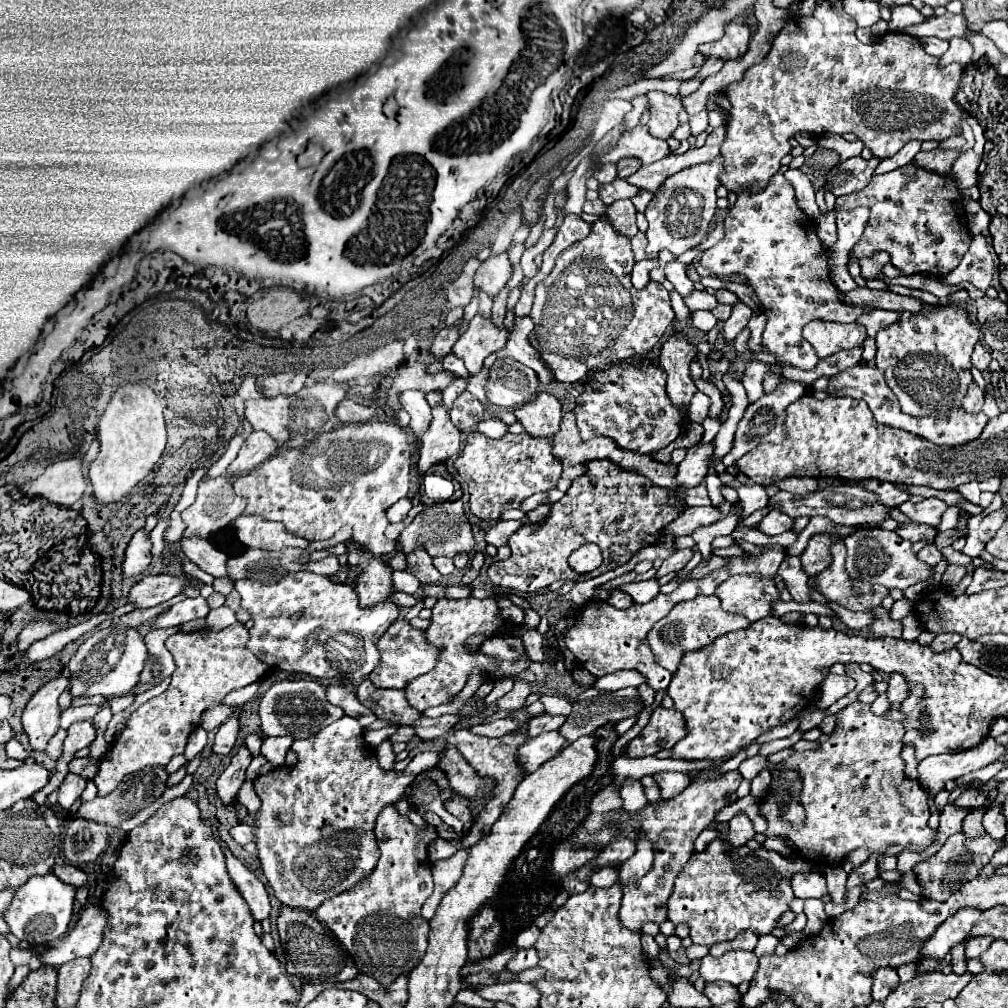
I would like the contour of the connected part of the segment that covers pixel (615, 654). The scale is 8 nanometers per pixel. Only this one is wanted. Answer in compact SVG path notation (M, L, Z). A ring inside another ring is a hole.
M769 546L769 550L761 556L753 556L749 560L743 560L743 558L733 558L729 566L701 578L701 580L689 580L689 582L683 582L673 594L657 594L651 602L647 604L633 604L631 608L627 610L617 610L613 608L607 600L589 600L581 606L577 618L575 618L575 624L567 630L565 634L565 646L567 650L573 652L575 660L587 668L593 676L605 676L605 674L611 674L615 670L637 670L643 674L645 682L655 690L665 690L671 682L671 674L667 674L667 670L663 670L659 664L655 664L655 660L651 658L651 650L649 650L649 644L645 640L645 634L647 630L659 620L663 618L675 604L683 602L683 600L691 600L699 594L713 594L715 588L727 580L729 576L733 574L759 574L763 578L775 578L777 576L777 568L779 568L779 562L783 560L783 548L781 546Z

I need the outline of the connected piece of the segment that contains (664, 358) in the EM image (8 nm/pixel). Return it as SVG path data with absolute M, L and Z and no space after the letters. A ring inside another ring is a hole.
M681 334L671 336L663 344L663 350L659 356L659 366L667 374L667 396L673 402L673 406L677 406L681 410L689 406L693 394L697 392L697 388L691 380L691 374L689 374L689 364L693 359L698 359L702 366L702 378L709 380L711 373L708 357L699 354Z

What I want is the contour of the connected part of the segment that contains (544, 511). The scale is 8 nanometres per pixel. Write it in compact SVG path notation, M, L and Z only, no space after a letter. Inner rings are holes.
M541 505L535 510L529 511L527 513L527 518L530 523L539 524L539 522L544 522L550 512L549 505Z

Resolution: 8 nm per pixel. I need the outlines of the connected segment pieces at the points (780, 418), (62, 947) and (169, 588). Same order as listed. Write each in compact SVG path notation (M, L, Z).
M781 382L771 394L763 394L757 402L749 404L745 414L743 414L743 418L737 424L735 442L733 442L731 452L723 458L723 464L725 466L733 466L739 458L759 446L761 442L779 444L779 440L785 440L785 410L787 410L787 406L791 402L795 402L803 394L805 394L805 386L801 382Z
M91 904L81 912L75 928L67 934L67 938L53 942L49 952L45 952L41 960L51 966L61 966L81 956L93 956L103 942L105 928L107 928L105 908Z
M155 574L155 576L145 576L141 582L137 582L127 600L133 602L137 608L151 608L155 604L161 604L177 594L181 594L187 586L201 590L203 582L181 574L181 576L173 576L173 574Z

